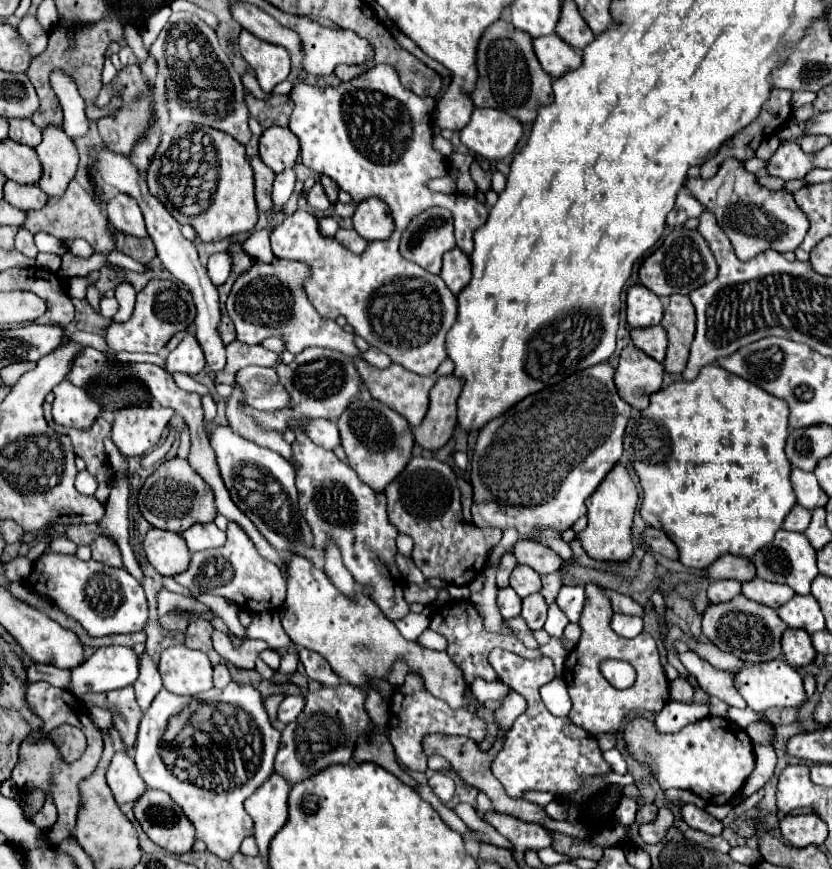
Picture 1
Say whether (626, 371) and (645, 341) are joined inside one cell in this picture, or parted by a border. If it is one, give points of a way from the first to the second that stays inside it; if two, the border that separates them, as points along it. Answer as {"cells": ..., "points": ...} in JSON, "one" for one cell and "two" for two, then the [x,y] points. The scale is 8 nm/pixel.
{"cells":"two","points":[[632,343],[640,351],[652,357],[652,359],[663,363]]}

